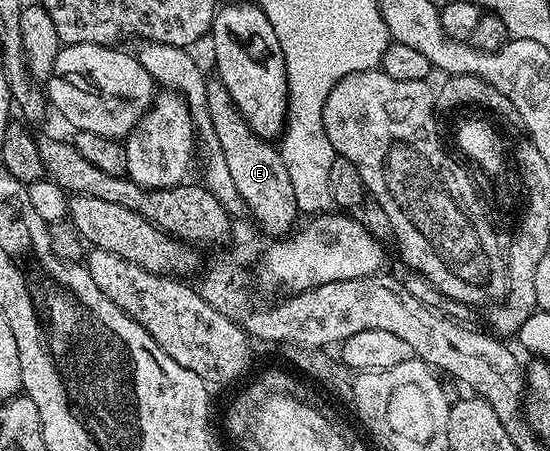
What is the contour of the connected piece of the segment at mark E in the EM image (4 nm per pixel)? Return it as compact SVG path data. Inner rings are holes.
M218 77L208 78L207 108L213 129L217 129L217 141L221 141L221 153L225 153L226 167L237 185L237 193L241 193L244 208L259 222L255 223L262 234L286 236L296 226L295 215L300 214L300 209L295 203L293 181L289 181L278 146L253 133L245 117L241 117L236 109L233 97L229 97L229 89L225 89Z

